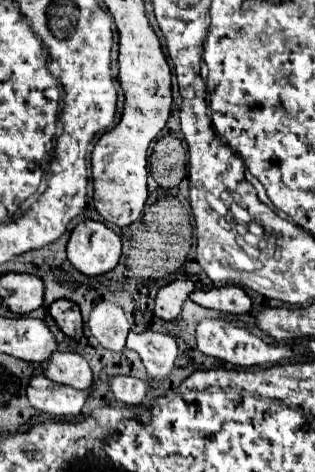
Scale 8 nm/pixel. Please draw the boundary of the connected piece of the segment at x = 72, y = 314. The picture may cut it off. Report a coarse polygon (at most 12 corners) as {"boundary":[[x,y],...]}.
{"boundary":[[56,300],[48,314],[58,328],[82,338],[80,308],[70,300]]}

